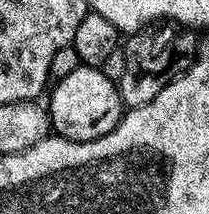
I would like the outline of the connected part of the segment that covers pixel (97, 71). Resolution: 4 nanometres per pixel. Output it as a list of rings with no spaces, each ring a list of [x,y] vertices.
[[[79,66],[72,70],[72,74],[68,74],[68,78],[57,81],[53,88],[49,93],[50,104],[48,103],[50,125],[53,131],[65,140],[99,140],[101,136],[113,130],[123,118],[124,103],[118,93],[118,85],[109,80],[101,68]]]

